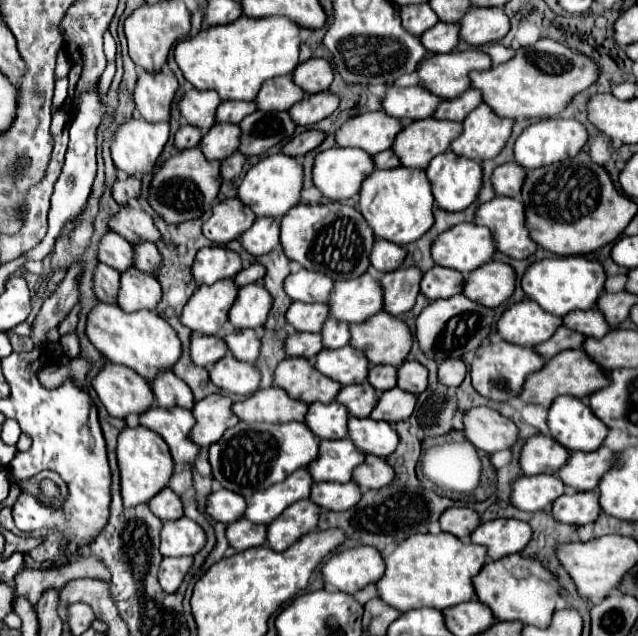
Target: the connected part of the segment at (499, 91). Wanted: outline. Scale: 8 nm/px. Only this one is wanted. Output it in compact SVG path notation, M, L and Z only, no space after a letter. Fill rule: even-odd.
M541 38L533 46L519 48L515 56L503 64L495 64L483 72L471 72L471 88L477 88L483 94L483 102L501 118L553 118L563 112L565 104L581 90L589 88L597 80L597 64L593 64L587 56L565 48L563 44Z

